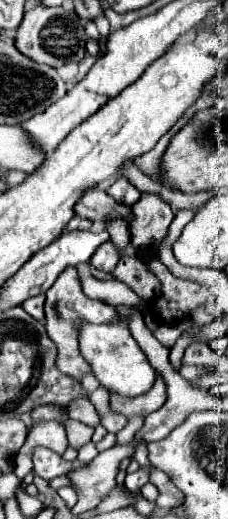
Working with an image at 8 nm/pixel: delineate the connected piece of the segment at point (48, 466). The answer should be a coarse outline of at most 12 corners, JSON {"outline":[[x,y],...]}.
{"outline":[[35,447],[35,473],[45,481],[85,465]]}

